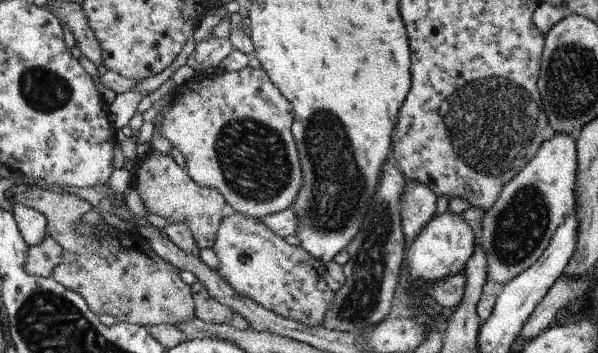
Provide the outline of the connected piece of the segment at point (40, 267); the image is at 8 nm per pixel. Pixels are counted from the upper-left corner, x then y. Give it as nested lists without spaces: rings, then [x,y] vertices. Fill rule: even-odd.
[[[46,234],[39,246],[29,246],[28,254],[24,270],[30,276],[49,278],[62,261],[63,249],[50,234]]]

